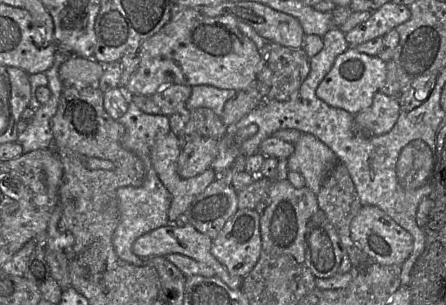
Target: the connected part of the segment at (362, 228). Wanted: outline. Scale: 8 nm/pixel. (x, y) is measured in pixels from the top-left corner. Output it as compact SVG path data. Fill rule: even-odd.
M373 205L362 206L350 224L352 241L366 254L369 261L384 266L401 266L413 249L411 234L397 224L382 209Z

